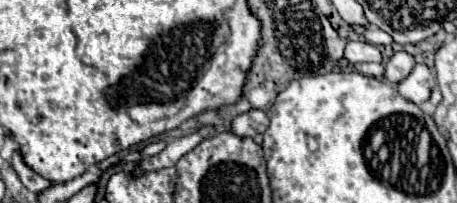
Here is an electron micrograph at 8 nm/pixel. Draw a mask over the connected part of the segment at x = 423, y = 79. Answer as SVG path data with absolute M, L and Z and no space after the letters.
M416 64L412 68L410 76L398 84L398 92L402 98L420 106L422 102L426 102L430 98L430 92L434 86L436 86L436 80L434 80L432 70L424 64Z

